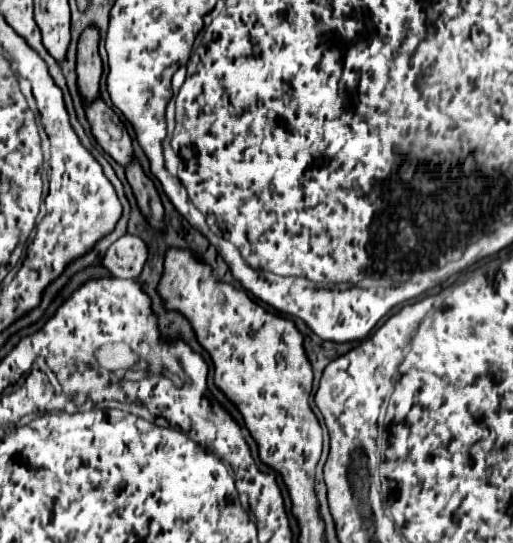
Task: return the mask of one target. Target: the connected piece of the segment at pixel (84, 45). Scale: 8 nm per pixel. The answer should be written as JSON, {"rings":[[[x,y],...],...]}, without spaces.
{"rings":[[[89,27],[81,33],[77,47],[77,87],[85,103],[93,103],[99,97],[99,79],[103,73],[101,57],[97,51],[99,33],[95,27]]]}

